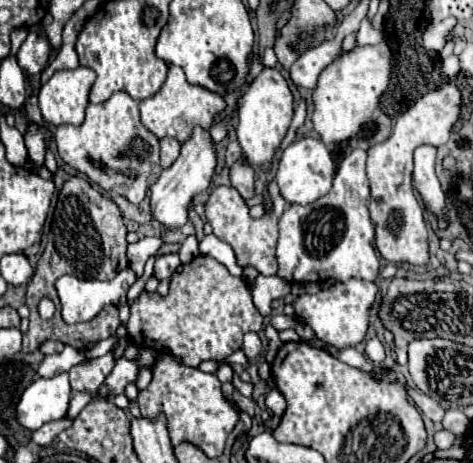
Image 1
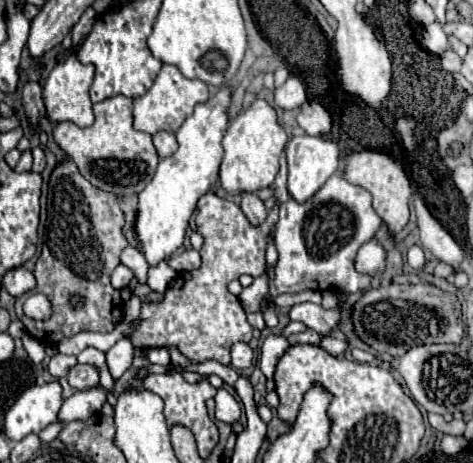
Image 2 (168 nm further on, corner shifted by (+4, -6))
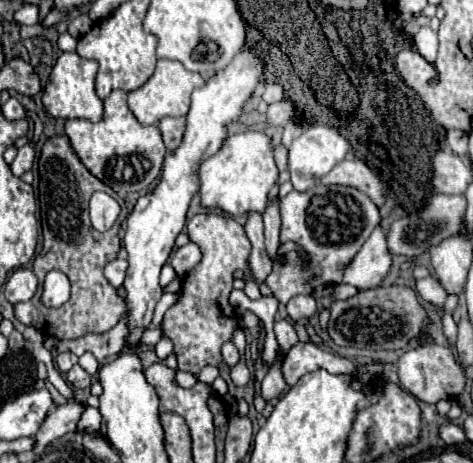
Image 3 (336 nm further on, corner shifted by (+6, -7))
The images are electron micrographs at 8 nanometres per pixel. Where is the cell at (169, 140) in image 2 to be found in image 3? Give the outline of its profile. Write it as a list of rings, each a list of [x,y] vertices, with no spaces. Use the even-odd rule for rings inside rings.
[[[164,118],[158,124],[162,140],[166,144],[168,150],[176,150],[182,142],[182,134],[184,134],[184,118]]]

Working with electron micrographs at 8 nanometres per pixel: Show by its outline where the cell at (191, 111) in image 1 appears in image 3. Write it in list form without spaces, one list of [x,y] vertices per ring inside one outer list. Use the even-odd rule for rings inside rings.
[[[158,60],[156,72],[150,80],[134,92],[128,92],[128,108],[136,116],[136,120],[144,126],[154,126],[166,116],[186,116],[190,108],[190,94],[196,88],[202,88],[204,80],[200,74],[186,70],[180,62],[174,60]]]

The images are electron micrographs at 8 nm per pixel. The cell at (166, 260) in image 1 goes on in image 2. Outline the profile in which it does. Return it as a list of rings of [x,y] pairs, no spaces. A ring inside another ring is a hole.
[[[186,249],[182,253],[174,253],[170,259],[168,259],[168,265],[172,269],[176,269],[178,273],[184,273],[184,271],[192,271],[196,267],[200,267],[200,253],[194,251],[194,249]]]

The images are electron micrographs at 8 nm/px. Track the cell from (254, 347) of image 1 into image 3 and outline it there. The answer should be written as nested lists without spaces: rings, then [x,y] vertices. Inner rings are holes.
[[[226,342],[226,344],[222,346],[222,358],[224,358],[224,362],[232,368],[232,366],[238,364],[240,352],[238,352],[238,348],[236,348],[232,342]]]

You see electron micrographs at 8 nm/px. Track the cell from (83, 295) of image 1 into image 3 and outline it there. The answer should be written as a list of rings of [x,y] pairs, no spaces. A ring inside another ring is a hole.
[[[112,260],[106,264],[104,268],[104,276],[108,278],[108,282],[114,286],[114,288],[120,288],[124,284],[124,276],[126,276],[126,270],[128,270],[128,262],[126,260]]]

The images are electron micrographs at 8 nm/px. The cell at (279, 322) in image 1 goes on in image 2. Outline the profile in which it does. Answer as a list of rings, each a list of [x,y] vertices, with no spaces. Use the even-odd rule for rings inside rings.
[[[268,265],[264,269],[264,273],[260,277],[256,277],[254,283],[242,291],[240,303],[242,303],[244,311],[246,313],[260,311],[260,301],[262,301],[264,295],[268,295]]]

